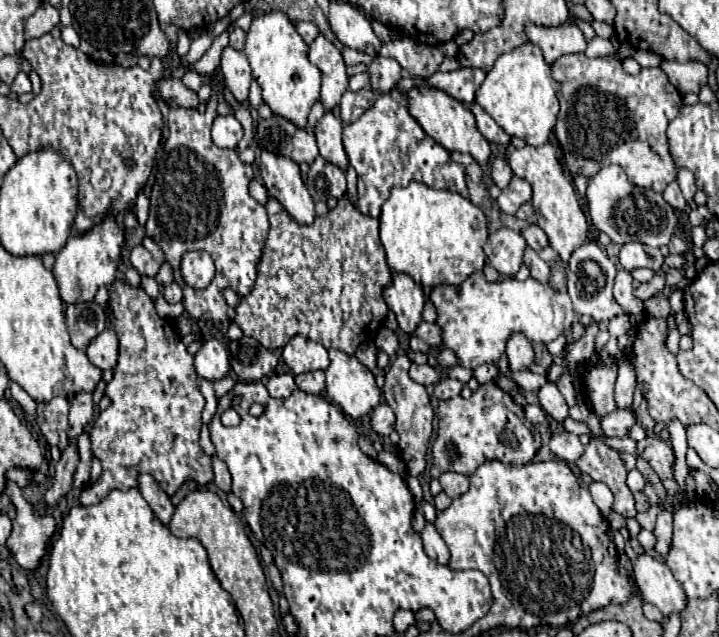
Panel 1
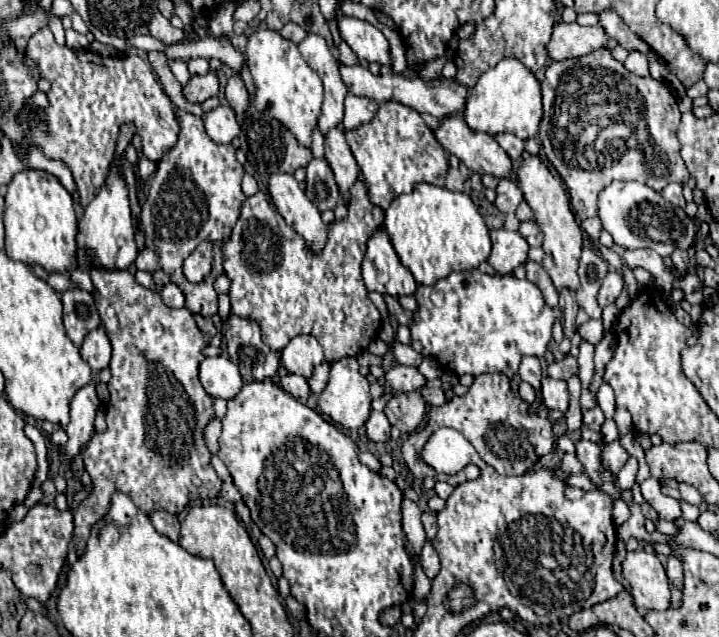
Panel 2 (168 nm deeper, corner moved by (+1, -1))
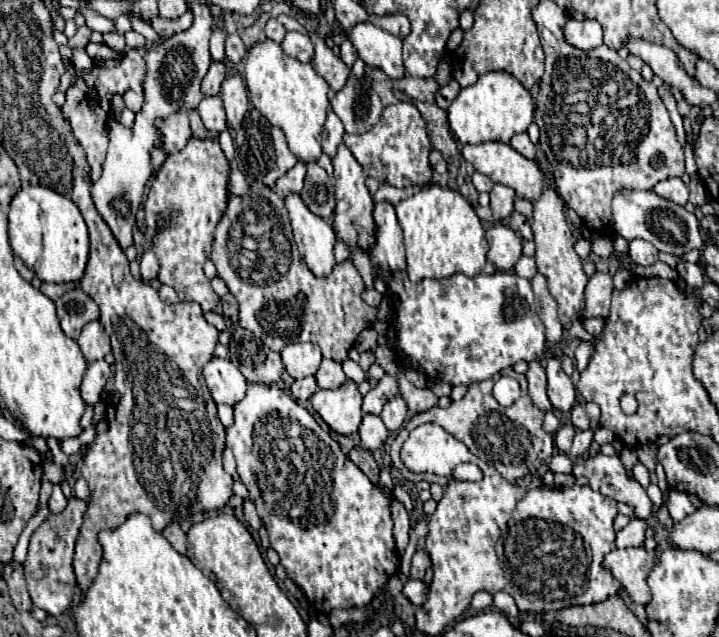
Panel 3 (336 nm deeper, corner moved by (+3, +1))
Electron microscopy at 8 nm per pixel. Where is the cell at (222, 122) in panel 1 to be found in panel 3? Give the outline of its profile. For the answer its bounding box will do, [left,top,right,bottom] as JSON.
[197,96,227,134]

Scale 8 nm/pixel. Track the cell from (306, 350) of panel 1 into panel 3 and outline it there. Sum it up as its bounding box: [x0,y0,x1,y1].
[281,342,321,378]

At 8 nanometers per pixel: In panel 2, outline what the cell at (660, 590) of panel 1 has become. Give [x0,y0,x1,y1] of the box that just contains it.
[621,550,671,610]

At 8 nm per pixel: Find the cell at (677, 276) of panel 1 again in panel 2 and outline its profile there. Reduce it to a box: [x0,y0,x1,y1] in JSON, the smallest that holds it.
[679,274,703,294]

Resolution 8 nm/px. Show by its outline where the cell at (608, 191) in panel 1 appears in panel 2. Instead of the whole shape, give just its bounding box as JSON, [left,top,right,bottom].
[599,182,697,256]

